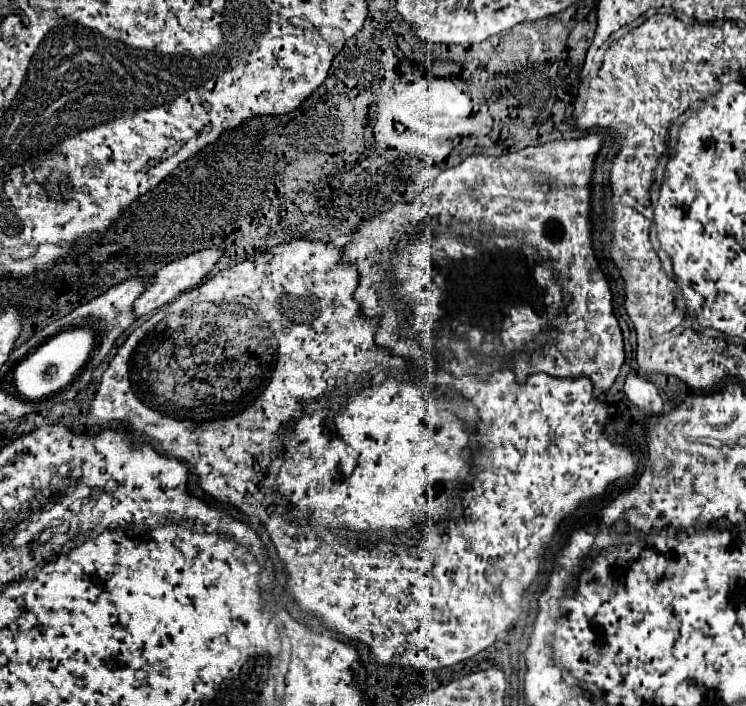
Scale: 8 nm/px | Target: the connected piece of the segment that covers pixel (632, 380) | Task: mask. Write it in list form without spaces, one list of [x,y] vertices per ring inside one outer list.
[[[631,371],[627,375],[625,395],[637,409],[641,409],[649,417],[655,417],[663,411],[663,401],[659,397],[655,385],[645,381],[637,371]]]

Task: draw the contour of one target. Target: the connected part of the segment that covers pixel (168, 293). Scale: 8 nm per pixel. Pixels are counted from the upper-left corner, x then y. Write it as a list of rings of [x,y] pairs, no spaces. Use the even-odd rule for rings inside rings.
[[[213,245],[167,263],[155,273],[155,283],[135,301],[135,315],[147,315],[153,309],[171,303],[179,293],[193,289],[207,273],[211,273],[213,265],[223,257],[223,253],[225,245]]]

